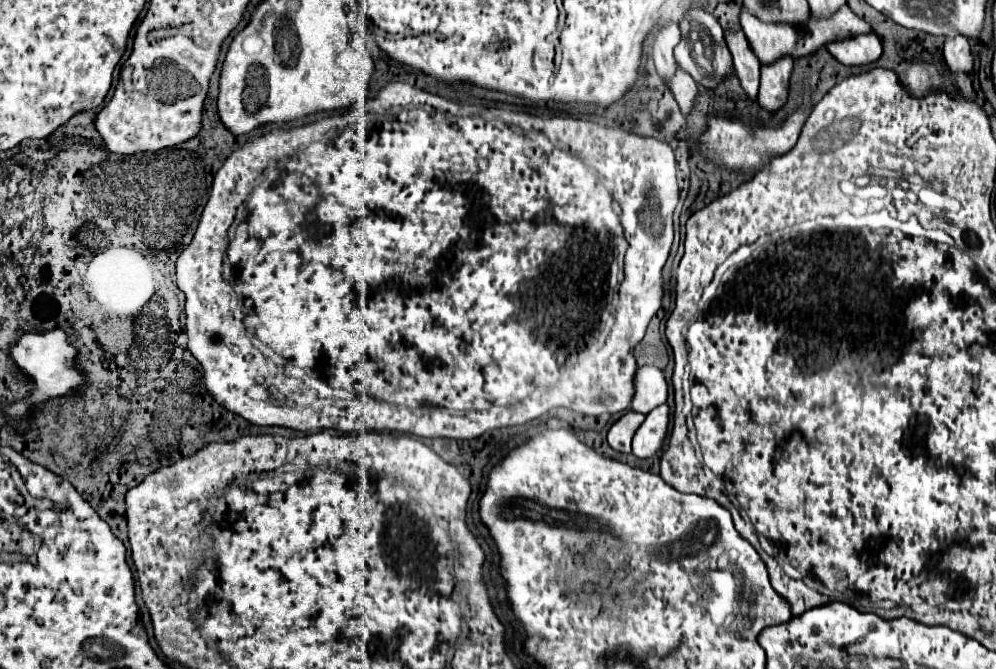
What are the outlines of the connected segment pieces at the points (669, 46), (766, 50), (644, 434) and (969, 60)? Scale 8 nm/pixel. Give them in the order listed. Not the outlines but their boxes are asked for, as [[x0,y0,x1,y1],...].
[[654,25,680,85],[740,5,872,65],[632,405,670,459],[944,35,974,75]]

